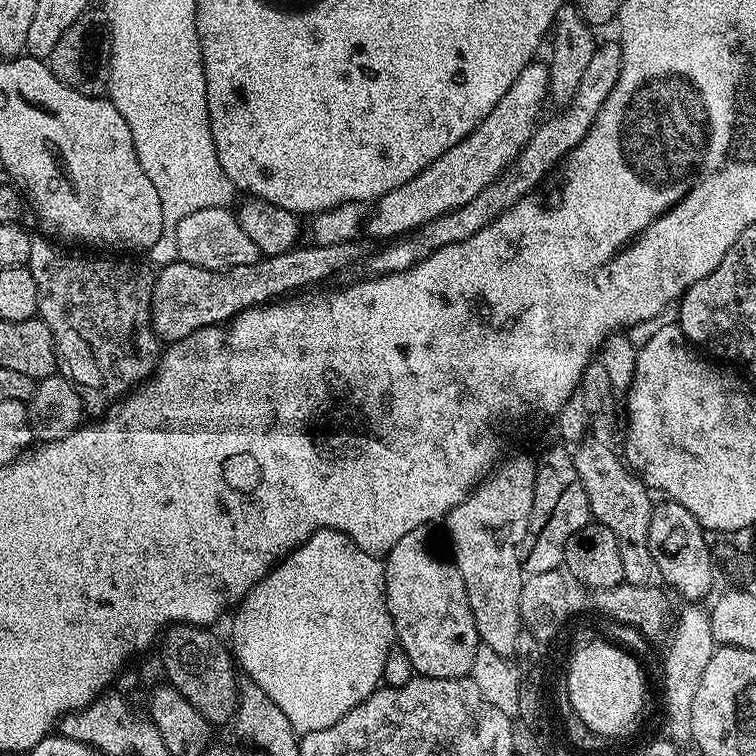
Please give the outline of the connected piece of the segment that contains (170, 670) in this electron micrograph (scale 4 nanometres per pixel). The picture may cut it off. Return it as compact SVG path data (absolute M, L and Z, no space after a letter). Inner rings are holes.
M173 624L171 628L163 633L162 644L163 640L164 649L159 649L158 655L164 661L164 674L167 683L179 690L182 698L186 698L186 702L190 702L190 706L194 706L194 710L198 710L198 714L202 714L202 718L206 718L209 725L227 725L232 717L236 715L236 705L238 703L238 679L236 680L238 665L229 645L225 641L223 644L212 633L212 630L195 624Z

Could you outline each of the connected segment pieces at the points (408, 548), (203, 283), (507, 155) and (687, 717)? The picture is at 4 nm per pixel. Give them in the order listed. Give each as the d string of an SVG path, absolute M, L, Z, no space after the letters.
M427 527L419 528L418 530L410 530L410 534L404 535L394 545L394 550L390 550L386 559L384 560L384 577L386 578L386 606L392 615L394 622L394 630L396 631L396 639L398 647L404 651L406 658L410 658L410 666L413 673L418 676L429 676L430 678L458 678L459 676L467 677L471 673L474 666L474 654L478 654L480 649L480 635L474 626L474 614L470 610L470 602L466 598L466 586L462 574L456 568L455 563L451 559L439 556L438 553L432 552L432 548L428 545L428 531Z
M372 238L347 240L334 246L318 246L308 242L282 254L261 256L252 264L224 268L220 272L194 266L182 259L175 260L174 263L159 269L154 276L152 325L156 337L165 345L170 345L194 334L194 330L202 330L215 324L227 324L239 312L261 304L271 304L289 294L323 285L320 284L323 280L328 280L355 264L356 267L363 265L377 248L377 241Z
M527 64L522 74L518 74L514 86L502 94L502 102L498 102L498 106L486 114L486 118L471 134L446 150L446 154L430 162L430 166L410 178L410 182L390 190L375 201L374 211L366 221L367 235L380 242L391 241L416 231L442 214L453 212L458 206L466 206L470 198L482 194L486 186L494 183L516 161L526 142L530 142L541 119L540 103L548 99L548 64Z
M688 602L680 612L680 617L675 617L674 627L671 629L672 645L664 656L664 728L667 739L677 746L686 745L692 738L692 711L694 710L694 694L698 694L698 682L702 682L702 670L706 670L706 662L710 662L713 652L718 645L712 638L710 618L707 611L699 603Z

